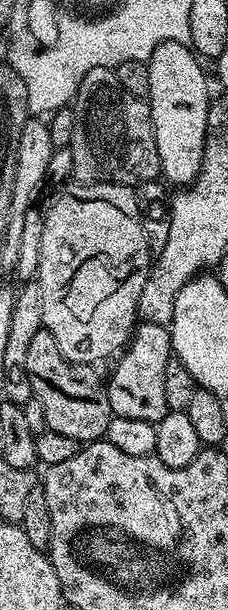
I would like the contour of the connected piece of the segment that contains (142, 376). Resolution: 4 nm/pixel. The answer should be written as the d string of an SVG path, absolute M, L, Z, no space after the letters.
M147 321L137 322L132 338L128 340L122 354L115 360L117 363L112 376L107 376L106 379L108 400L113 415L138 417L138 421L151 423L162 421L162 417L169 412L166 405L166 361L170 361L173 357L172 333L168 327Z

